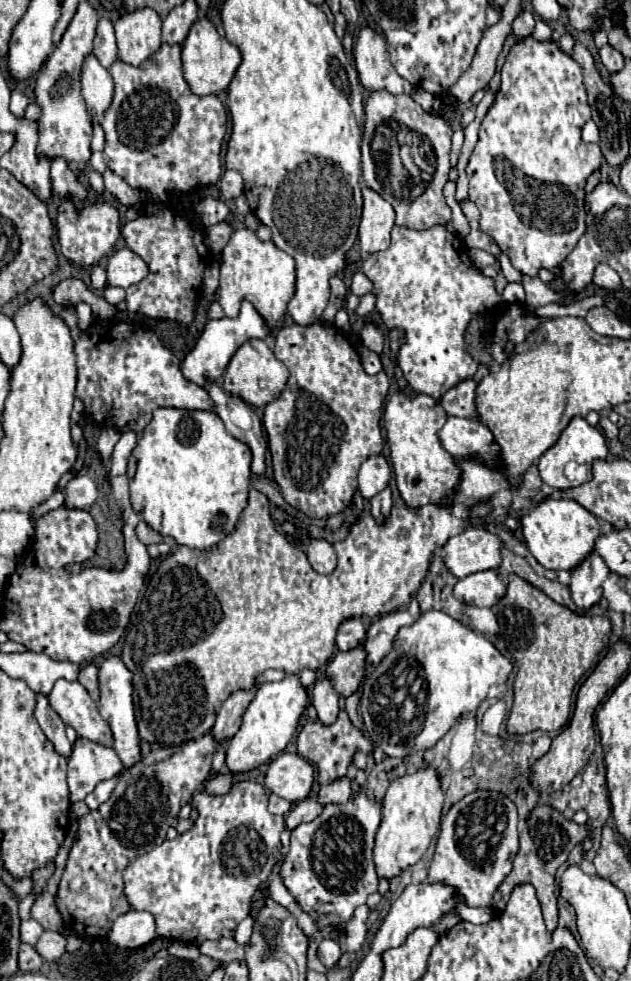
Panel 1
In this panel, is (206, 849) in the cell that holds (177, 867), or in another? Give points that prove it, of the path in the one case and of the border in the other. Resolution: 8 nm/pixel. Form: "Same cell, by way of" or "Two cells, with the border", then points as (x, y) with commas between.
Same cell, by way of (188, 853)

